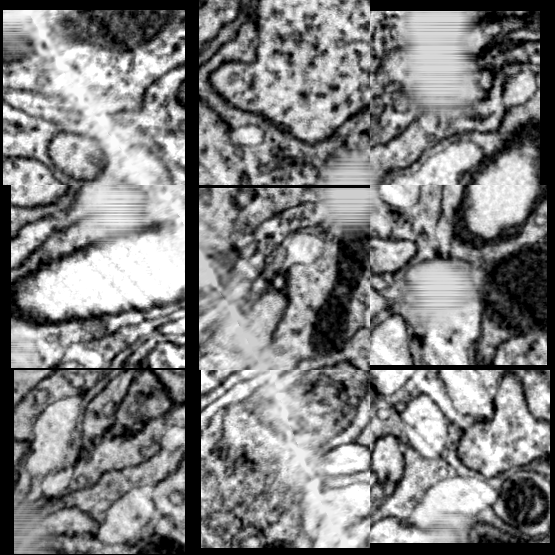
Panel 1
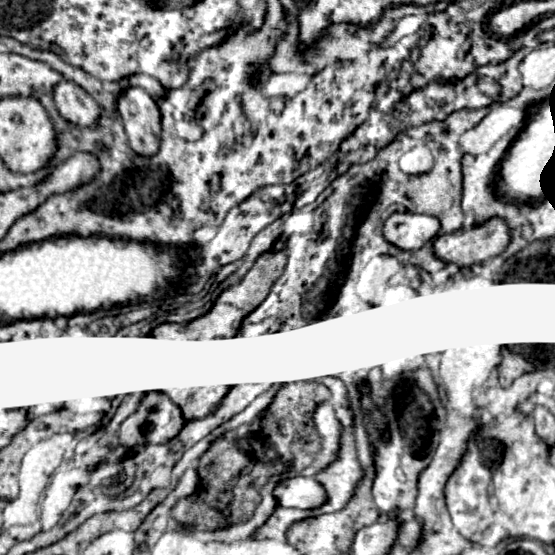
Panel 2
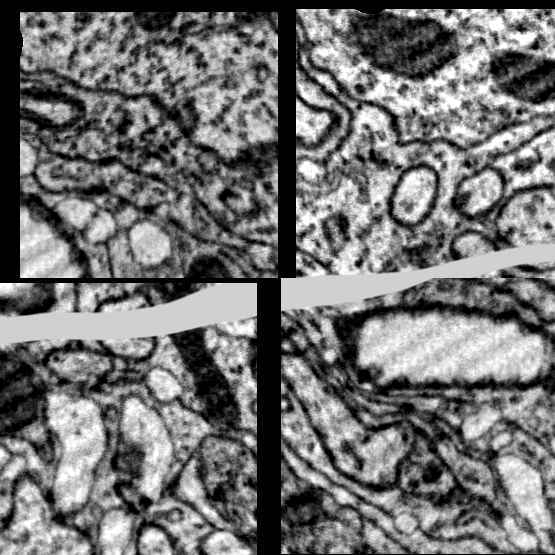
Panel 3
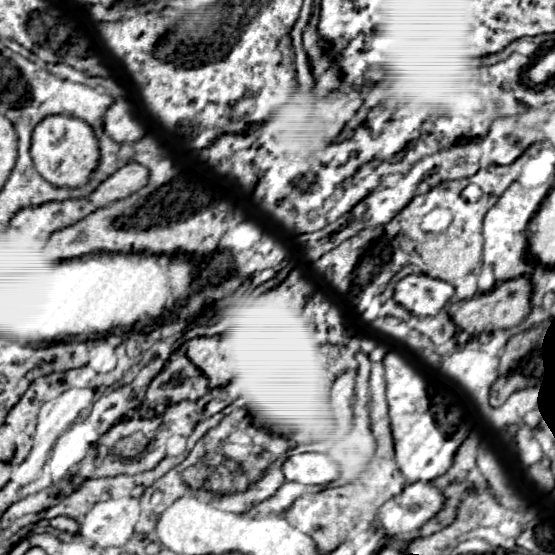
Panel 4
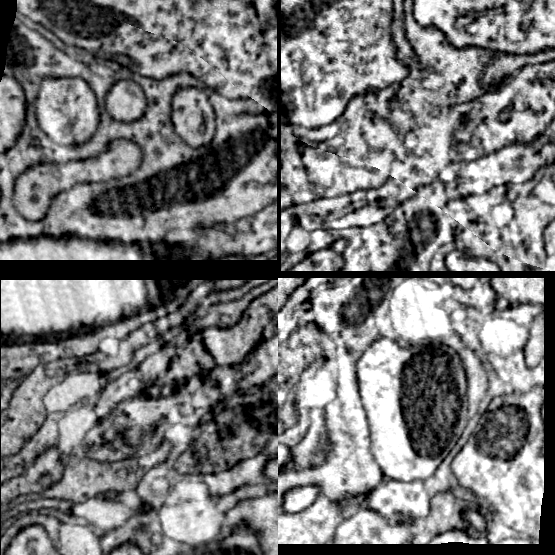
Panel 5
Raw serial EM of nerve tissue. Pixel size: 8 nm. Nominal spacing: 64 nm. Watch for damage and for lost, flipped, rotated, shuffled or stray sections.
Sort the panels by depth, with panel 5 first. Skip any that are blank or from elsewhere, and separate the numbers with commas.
5, 4, 2, 3, 1

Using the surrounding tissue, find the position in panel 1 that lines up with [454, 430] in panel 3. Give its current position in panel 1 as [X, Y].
[112, 358]

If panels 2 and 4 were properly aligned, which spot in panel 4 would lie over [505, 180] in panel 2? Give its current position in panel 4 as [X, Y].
[525, 248]

